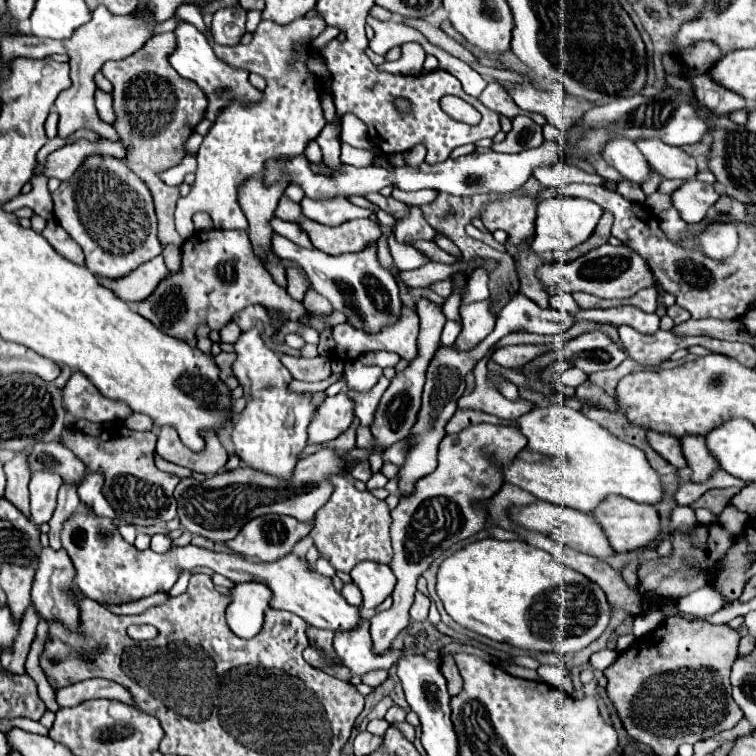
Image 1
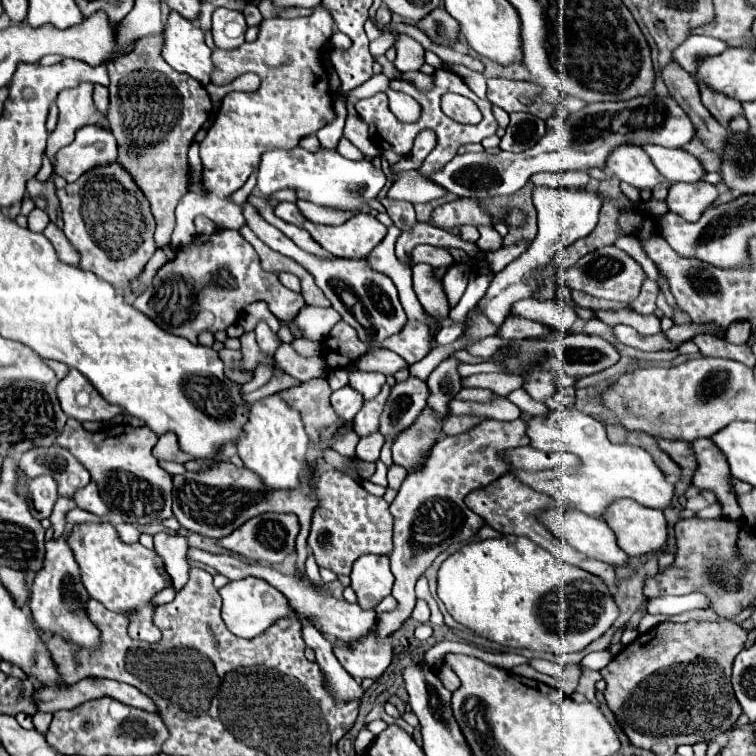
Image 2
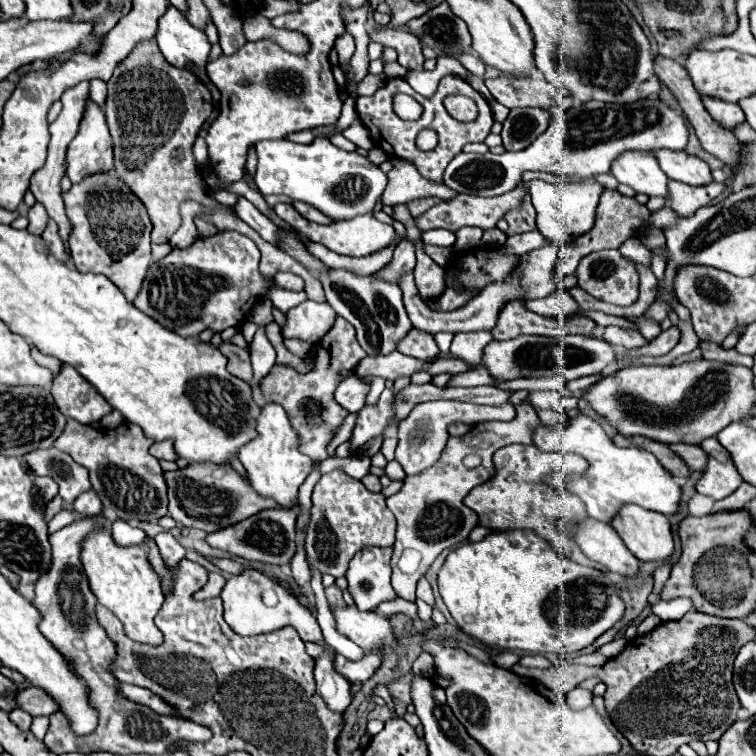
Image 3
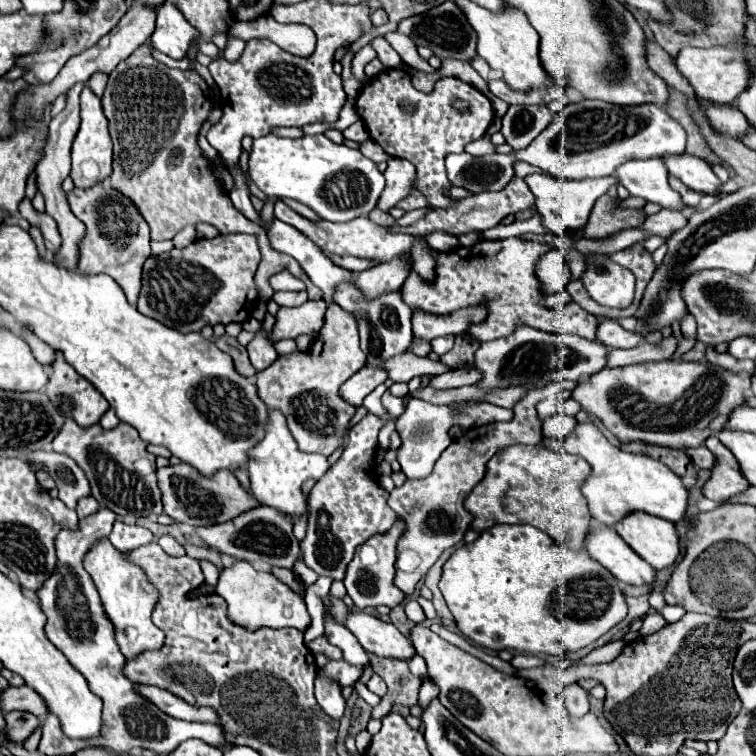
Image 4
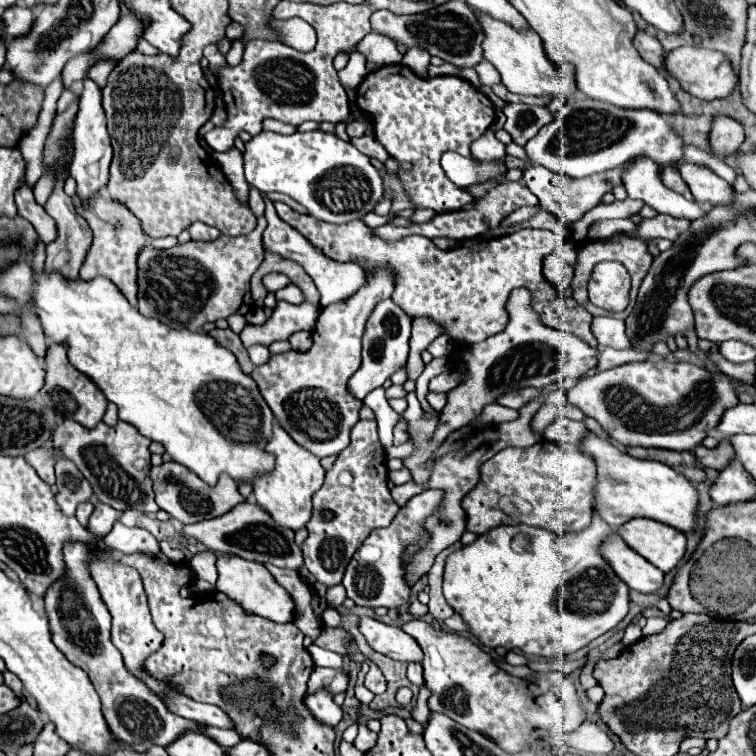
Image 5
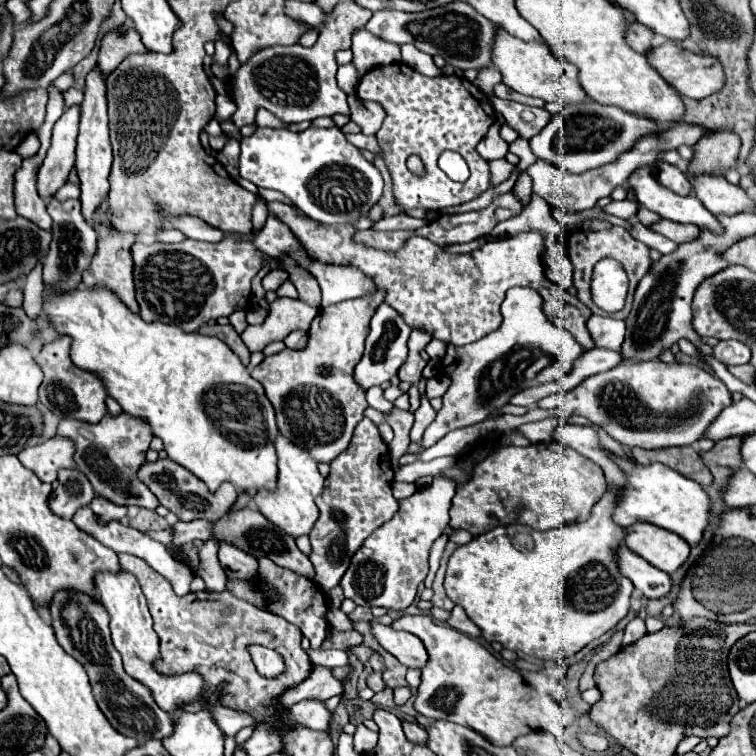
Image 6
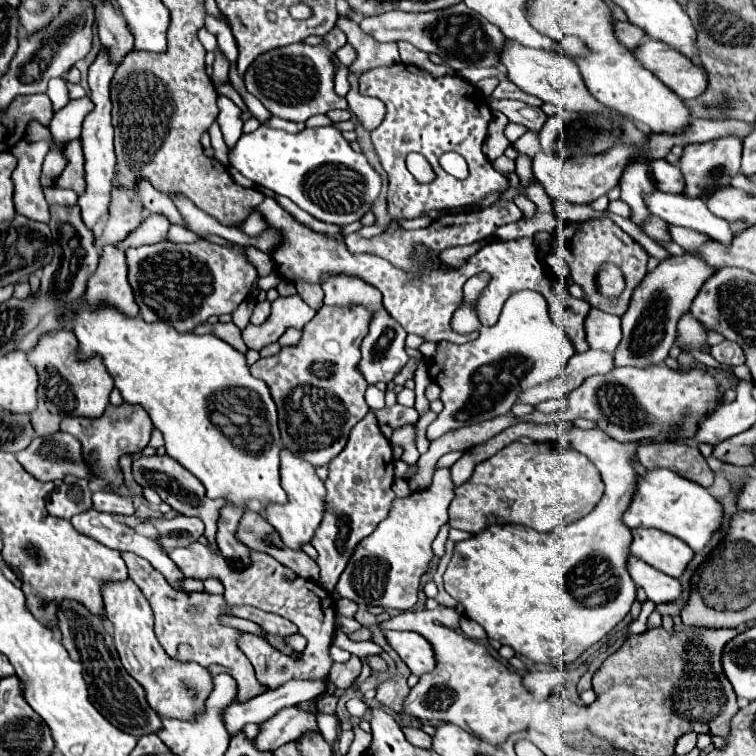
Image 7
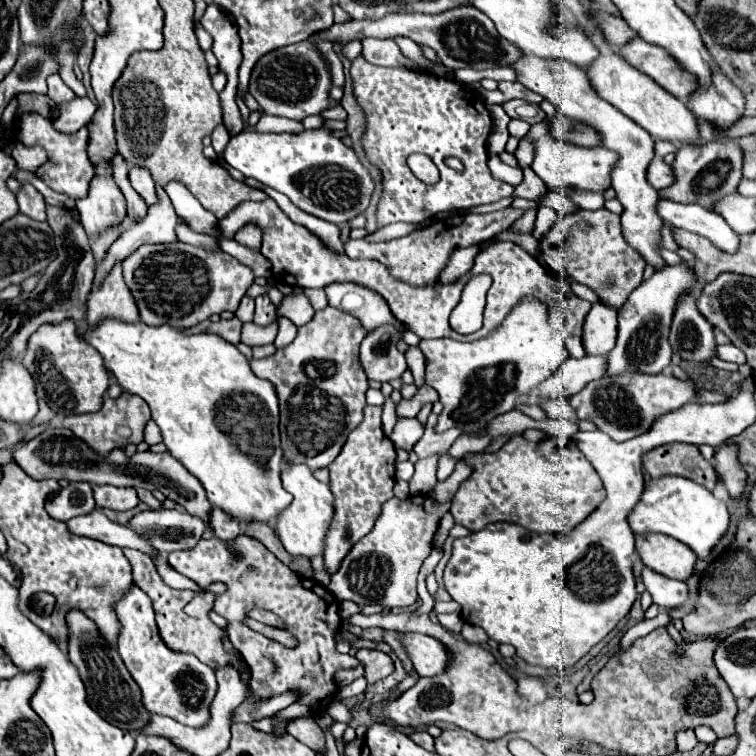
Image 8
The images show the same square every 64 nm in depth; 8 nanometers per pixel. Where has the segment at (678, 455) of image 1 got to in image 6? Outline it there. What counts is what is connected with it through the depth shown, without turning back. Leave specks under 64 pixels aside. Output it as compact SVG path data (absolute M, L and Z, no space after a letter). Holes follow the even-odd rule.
M740 436L718 440L710 452L700 452L700 456L704 462L716 462L718 466L728 466L732 470L744 468L744 462L740 460L740 440Z

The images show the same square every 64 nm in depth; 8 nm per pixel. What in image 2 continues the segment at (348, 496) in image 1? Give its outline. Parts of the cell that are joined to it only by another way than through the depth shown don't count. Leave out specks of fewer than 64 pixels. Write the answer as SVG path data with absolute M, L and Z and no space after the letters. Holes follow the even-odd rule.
M324 472L318 482L318 496L320 504L314 510L312 530L308 536L308 546L314 552L318 566L330 568L336 574L350 574L352 564L364 554L388 556L392 552L392 514L388 510L388 502L368 494L354 478L346 478L340 472Z

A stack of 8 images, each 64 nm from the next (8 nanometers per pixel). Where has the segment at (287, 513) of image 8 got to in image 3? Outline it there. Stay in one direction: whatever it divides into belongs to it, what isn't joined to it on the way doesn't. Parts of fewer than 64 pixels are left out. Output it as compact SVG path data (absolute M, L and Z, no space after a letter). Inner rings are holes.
M274 402L264 404L260 410L260 416L256 418L256 432L258 436L248 444L244 444L238 452L238 458L244 464L252 486L256 488L256 492L260 492L262 496L274 498L284 508L296 506L298 488L310 474L312 460L306 454L298 452L298 446L300 446L298 432L292 428L286 410ZM349 456L346 458L330 458L326 462L322 462L322 474L324 472L332 472L332 470L341 469L349 476L361 480L369 473L371 459L367 456Z

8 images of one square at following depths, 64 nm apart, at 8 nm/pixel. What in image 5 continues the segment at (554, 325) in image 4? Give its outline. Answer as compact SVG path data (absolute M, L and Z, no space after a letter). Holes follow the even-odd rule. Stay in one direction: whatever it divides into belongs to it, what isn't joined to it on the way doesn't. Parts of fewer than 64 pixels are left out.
M274 202L278 216L304 234L316 248L336 262L356 262L364 270L392 268L396 272L396 288L392 300L400 304L412 318L428 316L446 328L446 334L462 344L482 342L508 324L506 302L514 288L526 288L534 296L534 310L544 326L570 332L590 346L596 346L596 338L590 330L592 316L576 304L572 298L560 298L542 276L542 260L554 250L554 234L548 230L520 230L510 236L482 240L474 248L458 246L452 250L440 250L432 240L424 236L404 236L398 242L386 242L362 220L348 224L328 224L312 216L294 212L282 202Z

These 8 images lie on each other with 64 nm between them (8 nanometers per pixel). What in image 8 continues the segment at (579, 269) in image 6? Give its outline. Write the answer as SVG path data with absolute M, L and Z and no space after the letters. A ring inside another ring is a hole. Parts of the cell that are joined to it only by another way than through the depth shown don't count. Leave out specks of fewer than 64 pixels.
M580 210L565 217L558 218L550 232L540 240L542 254L554 256L570 274L570 278L594 290L602 304L610 306L612 310L620 310L628 300L630 292L642 282L642 272L646 266L644 258L624 240L620 216L608 210ZM610 276L616 280L612 288L604 284L604 280L608 280Z

